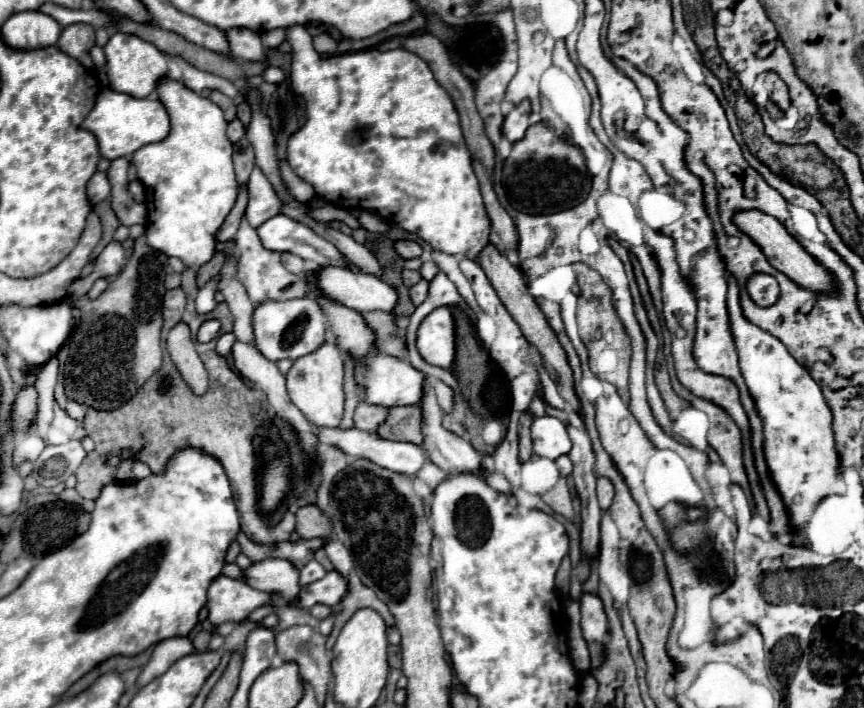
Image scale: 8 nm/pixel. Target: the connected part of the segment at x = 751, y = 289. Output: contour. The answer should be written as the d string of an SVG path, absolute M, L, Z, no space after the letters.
M753 274L749 276L747 284L745 284L751 300L757 304L757 306L769 306L773 304L773 300L777 300L777 280L773 280L773 276L769 274Z

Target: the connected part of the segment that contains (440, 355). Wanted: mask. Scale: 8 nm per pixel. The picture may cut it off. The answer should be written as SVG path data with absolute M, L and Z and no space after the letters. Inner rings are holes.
M439 306L421 320L417 328L417 350L425 362L451 368L455 356L453 308Z

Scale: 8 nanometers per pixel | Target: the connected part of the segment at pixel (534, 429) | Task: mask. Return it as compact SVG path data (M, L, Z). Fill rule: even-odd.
M553 416L535 418L531 424L531 438L533 452L549 460L559 458L561 454L569 454L571 450L571 440L565 424Z

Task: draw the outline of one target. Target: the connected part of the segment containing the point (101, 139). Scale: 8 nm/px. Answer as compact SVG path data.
M103 88L97 94L95 106L89 116L81 124L83 130L91 132L97 138L99 154L107 160L115 160L121 156L131 156L137 148L163 140L169 134L169 116L163 104L155 98L133 98L129 94L119 94L109 88Z

